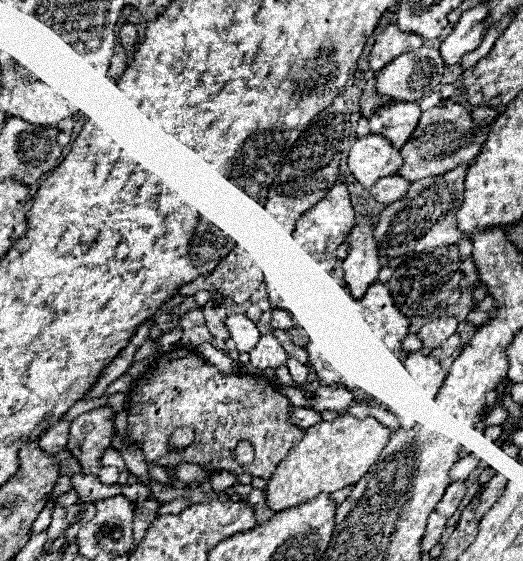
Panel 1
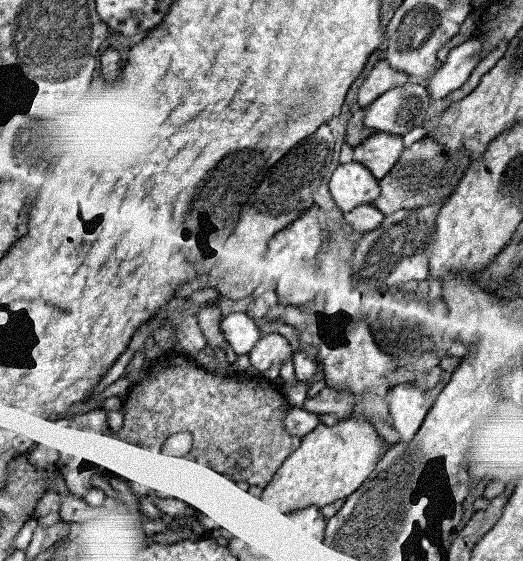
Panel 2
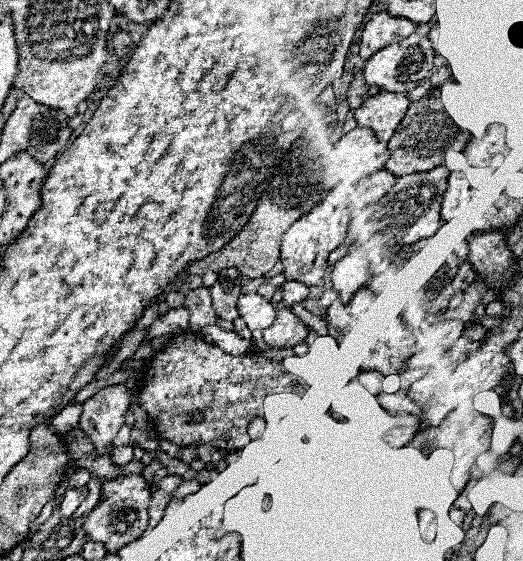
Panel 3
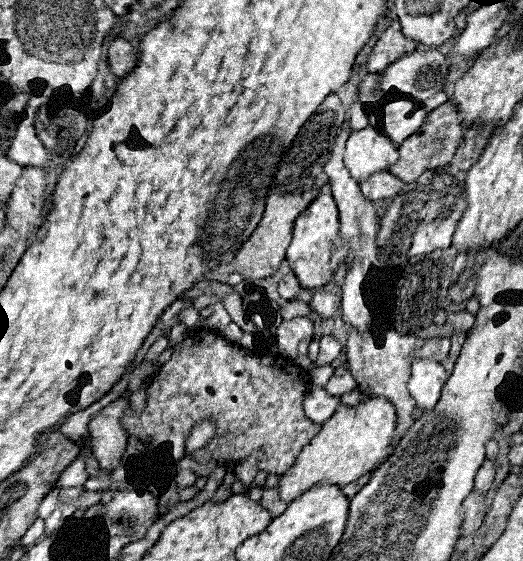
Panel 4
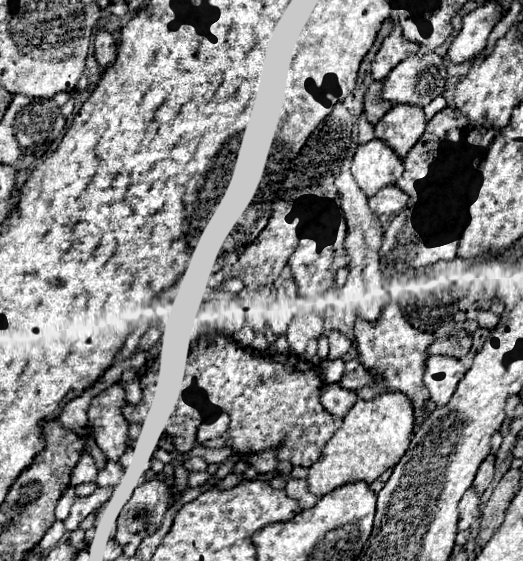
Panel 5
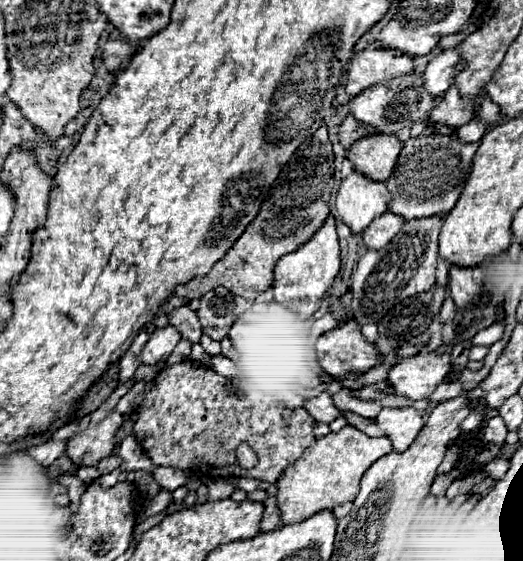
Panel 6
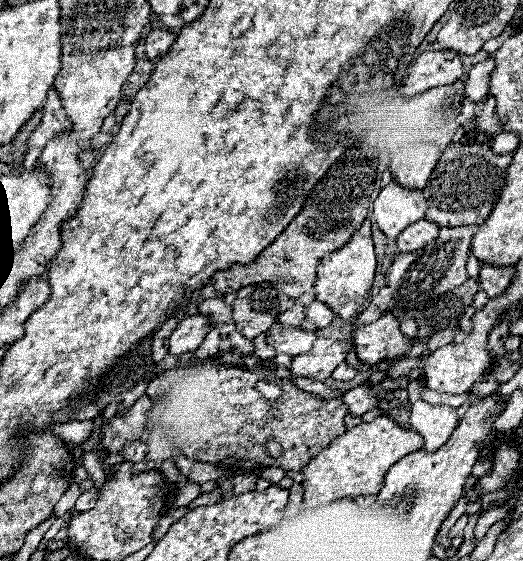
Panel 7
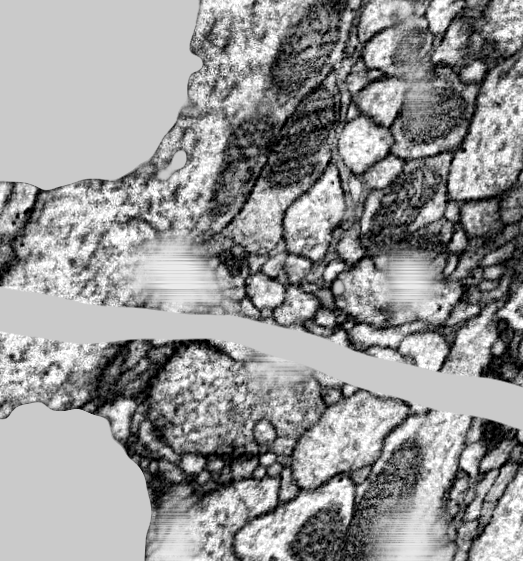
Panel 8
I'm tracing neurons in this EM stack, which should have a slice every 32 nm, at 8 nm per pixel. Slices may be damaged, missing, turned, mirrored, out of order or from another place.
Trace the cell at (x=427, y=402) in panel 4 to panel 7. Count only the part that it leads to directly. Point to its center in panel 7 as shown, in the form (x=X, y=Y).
(x=435, y=423)

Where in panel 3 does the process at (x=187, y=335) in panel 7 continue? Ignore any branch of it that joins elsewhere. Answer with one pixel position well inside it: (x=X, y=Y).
(x=176, y=321)

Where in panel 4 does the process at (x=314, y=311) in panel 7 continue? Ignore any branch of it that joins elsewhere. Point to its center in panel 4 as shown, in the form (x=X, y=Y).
(x=326, y=304)

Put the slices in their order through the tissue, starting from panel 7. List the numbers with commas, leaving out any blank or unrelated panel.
7, 6, 8, 3, 1, 2, 5, 4

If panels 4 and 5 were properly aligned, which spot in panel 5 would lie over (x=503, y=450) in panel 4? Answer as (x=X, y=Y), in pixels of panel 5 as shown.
(x=510, y=444)

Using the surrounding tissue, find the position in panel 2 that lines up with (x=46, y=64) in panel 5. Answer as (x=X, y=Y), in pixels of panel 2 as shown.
(x=48, y=84)

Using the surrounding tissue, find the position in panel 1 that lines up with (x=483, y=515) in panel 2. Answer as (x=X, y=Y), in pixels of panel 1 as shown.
(x=491, y=487)

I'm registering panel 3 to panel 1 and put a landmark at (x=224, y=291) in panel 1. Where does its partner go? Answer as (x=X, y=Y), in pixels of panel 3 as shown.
(x=236, y=271)

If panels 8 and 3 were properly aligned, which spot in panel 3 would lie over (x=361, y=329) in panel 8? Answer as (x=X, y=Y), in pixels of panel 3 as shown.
(x=368, y=374)

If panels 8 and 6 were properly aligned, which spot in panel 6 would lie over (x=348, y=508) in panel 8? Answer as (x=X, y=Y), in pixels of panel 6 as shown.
(x=329, y=545)

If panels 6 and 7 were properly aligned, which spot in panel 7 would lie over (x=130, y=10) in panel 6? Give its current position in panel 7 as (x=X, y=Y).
(x=170, y=0)

